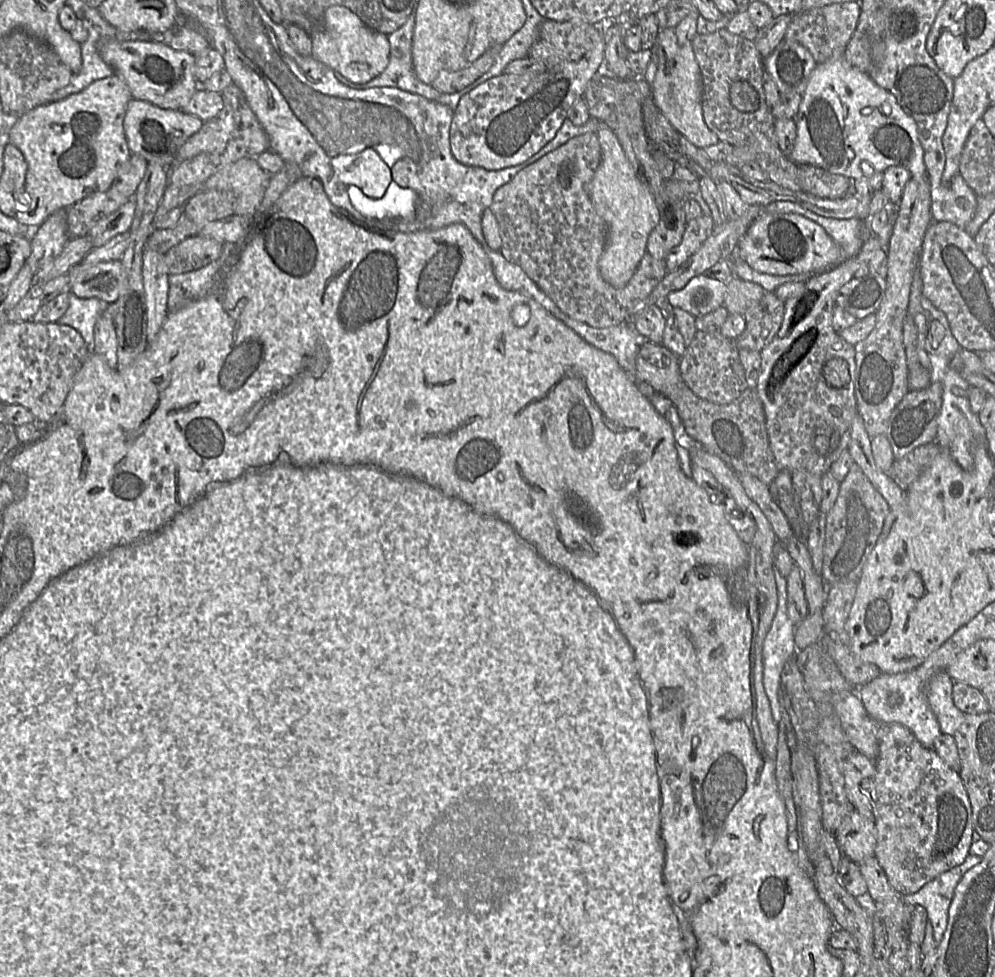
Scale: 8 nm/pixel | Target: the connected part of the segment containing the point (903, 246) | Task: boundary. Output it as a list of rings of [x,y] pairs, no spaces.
[[[926,171],[924,179],[909,179],[896,206],[896,219],[887,250],[886,290],[876,312],[876,322],[873,330],[864,340],[855,345],[855,371],[851,376],[857,413],[862,417],[865,429],[870,437],[883,433],[890,414],[909,390],[907,358],[903,344],[903,323],[907,314],[910,286],[916,271],[923,236],[931,222],[931,189]]]

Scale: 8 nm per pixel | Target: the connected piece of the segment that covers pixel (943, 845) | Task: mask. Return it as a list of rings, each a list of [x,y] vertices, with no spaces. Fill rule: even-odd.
[[[899,723],[878,724],[879,754],[874,759],[876,773],[861,781],[861,789],[870,799],[877,844],[874,858],[890,885],[901,896],[918,892],[940,874],[962,864],[974,840],[979,839],[972,823],[971,803],[959,774],[932,749],[924,747],[912,732]]]

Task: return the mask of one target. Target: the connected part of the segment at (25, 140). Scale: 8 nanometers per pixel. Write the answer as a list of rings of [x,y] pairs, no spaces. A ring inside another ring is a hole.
[[[113,75],[97,80],[65,99],[37,106],[19,117],[10,131],[9,143],[22,152],[28,165],[25,192],[29,208],[15,214],[15,219],[21,225],[38,228],[58,210],[68,209],[83,199],[105,193],[111,188],[132,154],[124,130],[124,118],[131,99],[126,82],[118,75]]]

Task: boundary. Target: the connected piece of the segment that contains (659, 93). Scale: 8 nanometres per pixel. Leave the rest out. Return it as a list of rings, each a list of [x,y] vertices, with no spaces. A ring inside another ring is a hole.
[[[674,28],[661,29],[656,41],[656,53],[658,68],[651,84],[652,98],[656,107],[673,128],[697,148],[704,149],[720,142],[703,118],[703,81],[692,41],[680,43]]]

